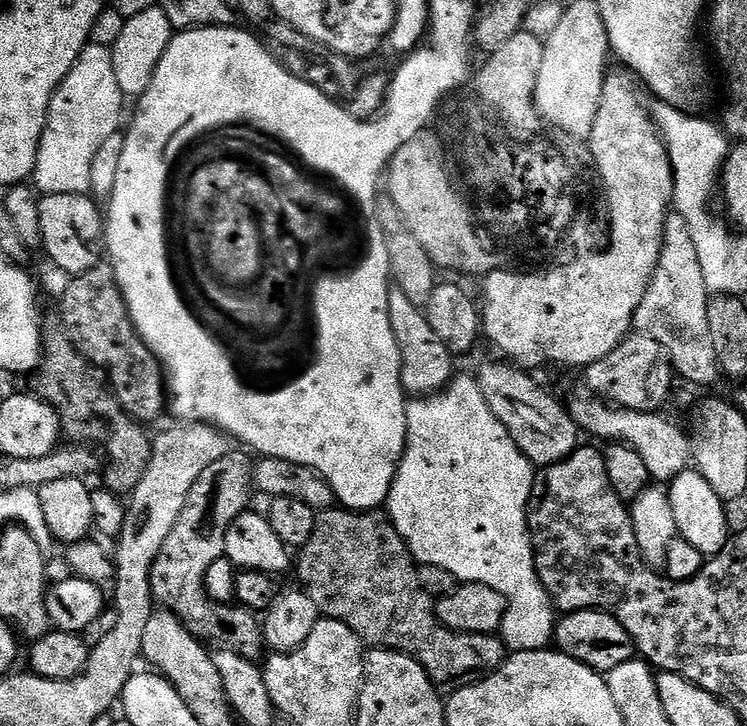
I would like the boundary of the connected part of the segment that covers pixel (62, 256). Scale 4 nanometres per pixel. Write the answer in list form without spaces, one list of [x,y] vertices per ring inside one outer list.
[[[50,194],[39,197],[38,222],[45,252],[69,277],[80,276],[101,263],[106,252],[106,220],[96,209],[97,201],[88,194]]]

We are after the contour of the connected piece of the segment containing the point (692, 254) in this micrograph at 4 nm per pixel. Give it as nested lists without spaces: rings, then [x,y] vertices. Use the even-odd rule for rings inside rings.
[[[672,214],[664,221],[664,245],[650,286],[636,311],[634,328],[637,333],[654,338],[671,360],[677,377],[692,384],[712,384],[721,379],[720,363],[710,338],[708,301],[710,293],[703,281],[690,226],[685,218]]]

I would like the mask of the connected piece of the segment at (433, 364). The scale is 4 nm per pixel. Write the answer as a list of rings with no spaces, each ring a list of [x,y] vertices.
[[[392,286],[388,290],[388,313],[390,330],[394,330],[394,342],[398,342],[400,351],[400,380],[405,393],[412,398],[423,398],[447,388],[454,376],[454,353],[434,334],[421,305],[412,304],[400,288]]]

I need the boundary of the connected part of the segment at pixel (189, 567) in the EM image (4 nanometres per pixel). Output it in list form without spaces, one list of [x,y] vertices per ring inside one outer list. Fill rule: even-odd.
[[[232,450],[218,458],[218,462],[211,464],[198,482],[194,482],[186,506],[182,506],[182,514],[178,514],[178,522],[174,522],[174,530],[170,530],[170,538],[166,538],[162,552],[154,562],[150,582],[155,603],[179,616],[185,624],[195,626],[195,635],[205,645],[216,650],[225,648],[256,662],[266,652],[261,629],[256,627],[248,632],[247,618],[232,616],[231,607],[209,600],[204,586],[210,566],[224,556],[226,530],[230,530],[242,513],[249,511],[251,504],[248,503],[254,497],[254,464],[251,459],[248,461],[247,451],[239,451]],[[247,636],[248,640],[244,640]]]

